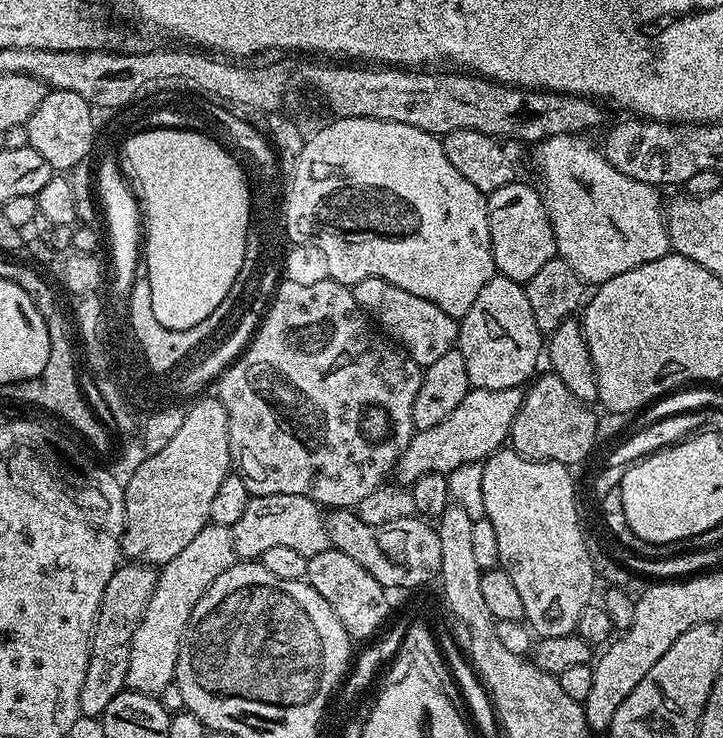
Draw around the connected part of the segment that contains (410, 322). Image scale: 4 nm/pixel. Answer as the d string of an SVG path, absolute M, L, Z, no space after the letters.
M362 278L362 282L351 285L354 302L370 317L371 323L389 341L395 342L421 369L426 369L442 354L453 351L460 339L460 326L457 317L446 314L434 302L426 302L426 298L418 298L418 294L410 294L410 290L402 290L402 286L394 286L382 278Z

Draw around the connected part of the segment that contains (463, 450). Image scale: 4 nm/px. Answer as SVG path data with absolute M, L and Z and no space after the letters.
M472 388L458 407L442 418L438 426L430 426L413 431L412 441L398 458L394 476L401 485L411 486L422 474L442 472L449 474L467 463L483 462L494 452L501 451L500 444L512 434L512 423L524 401L524 392L520 388L510 390L482 390Z

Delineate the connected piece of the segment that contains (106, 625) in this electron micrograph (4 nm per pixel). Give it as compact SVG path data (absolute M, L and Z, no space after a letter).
M124 562L117 567L110 582L106 582L92 631L92 645L88 647L90 658L86 678L82 678L81 717L100 717L118 693L125 691L130 666L130 642L134 638L134 630L138 630L138 622L142 622L142 614L146 614L146 606L150 606L157 575L157 569L151 564Z

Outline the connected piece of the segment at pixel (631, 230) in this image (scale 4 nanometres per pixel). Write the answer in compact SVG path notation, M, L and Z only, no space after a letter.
M577 135L551 136L535 145L536 164L544 175L542 195L554 230L558 256L569 263L578 278L588 286L605 284L626 270L669 255L668 225L665 217L652 205L653 185L643 184L609 164L603 151L591 148Z

